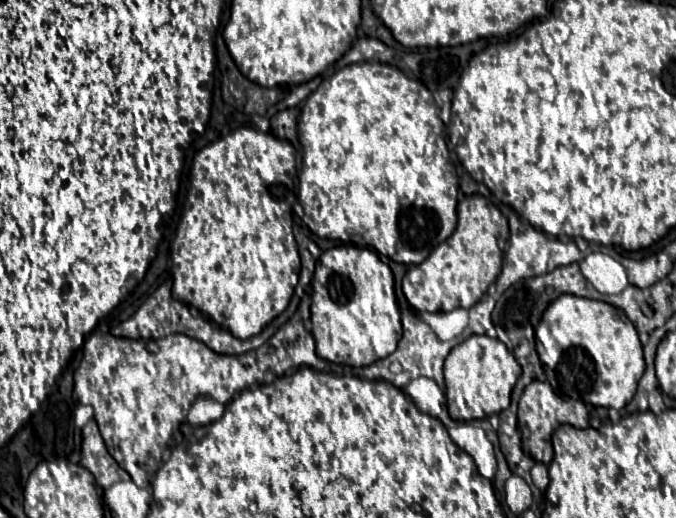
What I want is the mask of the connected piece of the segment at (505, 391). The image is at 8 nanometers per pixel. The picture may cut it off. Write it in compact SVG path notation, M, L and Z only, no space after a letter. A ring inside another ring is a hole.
M470 335L456 345L444 361L446 377L446 407L456 421L476 421L500 413L510 405L510 393L522 373L516 357L500 339L488 335Z

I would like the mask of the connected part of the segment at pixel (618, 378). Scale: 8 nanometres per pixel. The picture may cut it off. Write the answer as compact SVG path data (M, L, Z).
M560 295L544 311L535 337L541 362L552 368L546 371L548 381L558 393L614 409L622 409L632 399L644 373L644 357L636 327L622 309L604 301Z

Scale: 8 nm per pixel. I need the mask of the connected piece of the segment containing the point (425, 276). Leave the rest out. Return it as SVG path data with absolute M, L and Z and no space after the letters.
M479 194L468 195L458 203L458 227L454 233L436 247L422 265L414 265L402 289L408 303L418 311L452 311L456 307L470 309L496 281L502 269L503 247L509 237L507 219L487 198Z

